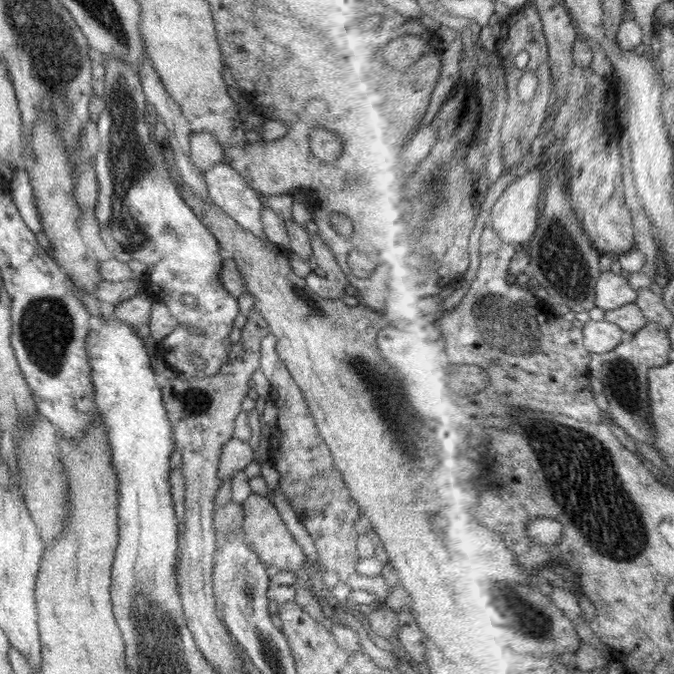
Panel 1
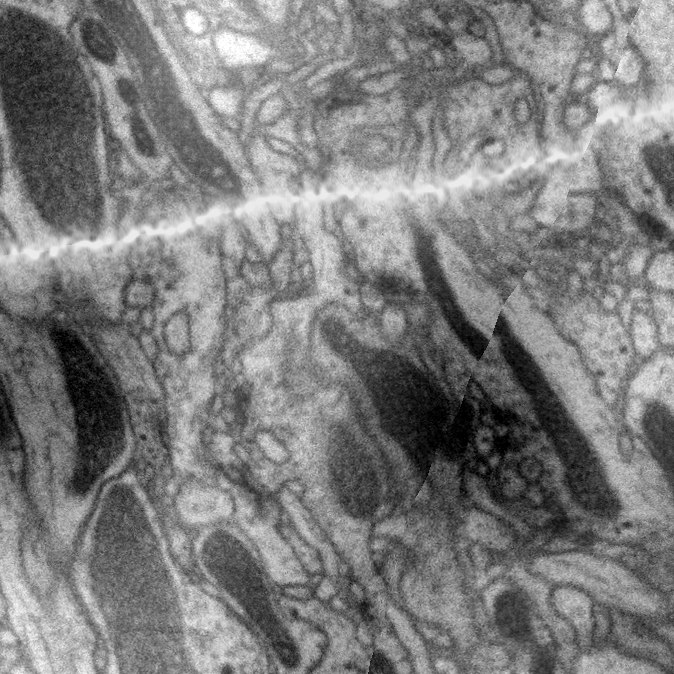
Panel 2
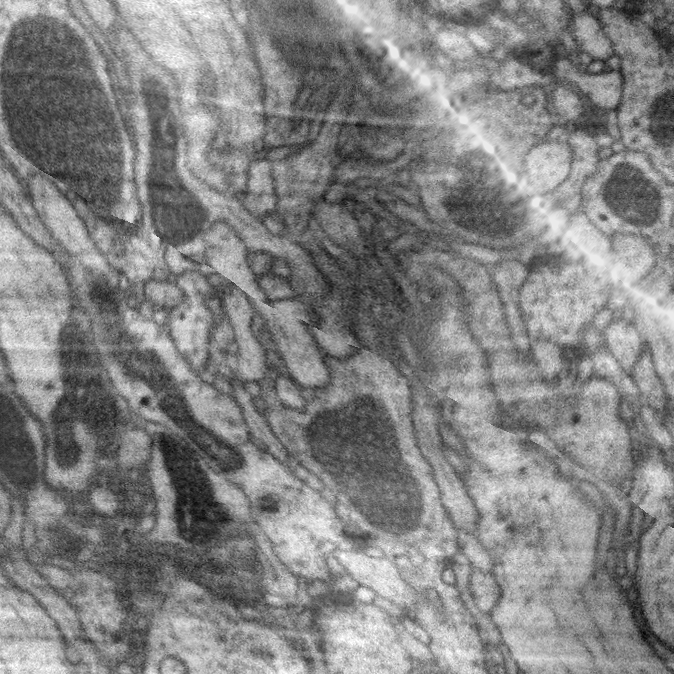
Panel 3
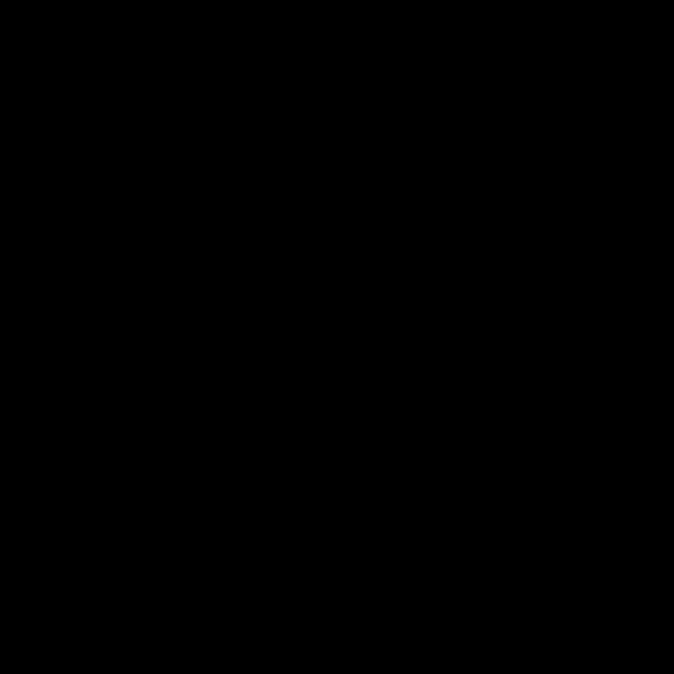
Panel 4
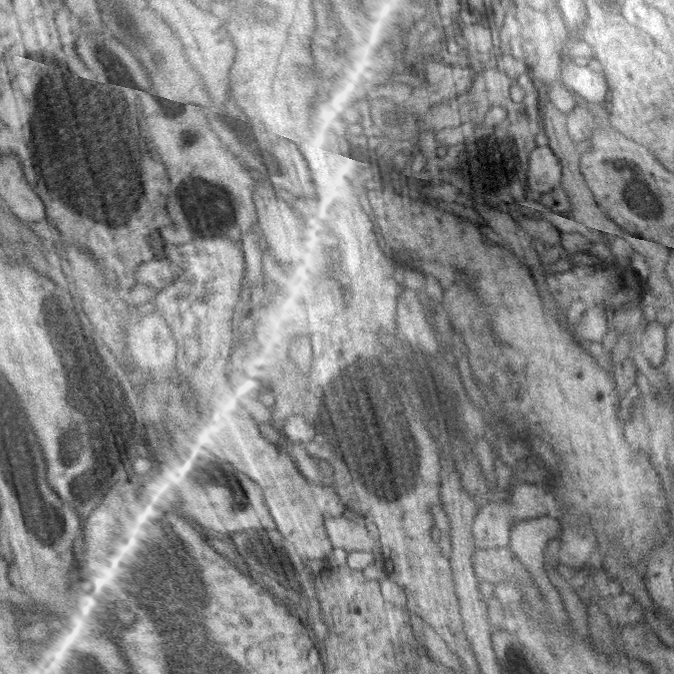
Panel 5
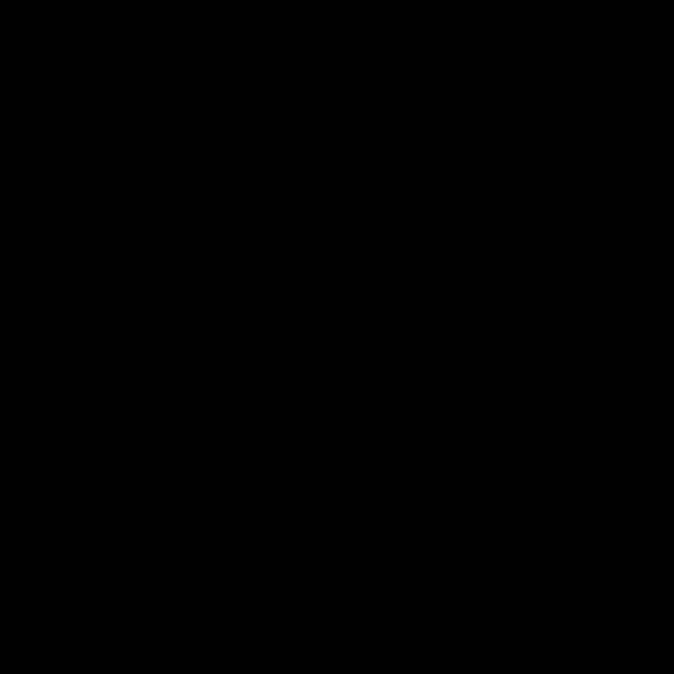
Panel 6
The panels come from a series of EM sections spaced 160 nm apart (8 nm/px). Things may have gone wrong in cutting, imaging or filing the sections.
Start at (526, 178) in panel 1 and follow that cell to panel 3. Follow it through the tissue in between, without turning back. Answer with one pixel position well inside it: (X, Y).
(548, 164)

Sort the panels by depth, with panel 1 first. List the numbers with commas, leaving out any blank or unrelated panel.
1, 2, 5, 3

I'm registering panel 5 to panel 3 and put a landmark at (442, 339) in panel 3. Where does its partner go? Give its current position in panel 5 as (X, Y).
(461, 314)

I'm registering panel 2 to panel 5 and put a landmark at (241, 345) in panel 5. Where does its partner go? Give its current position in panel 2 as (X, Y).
(225, 352)

